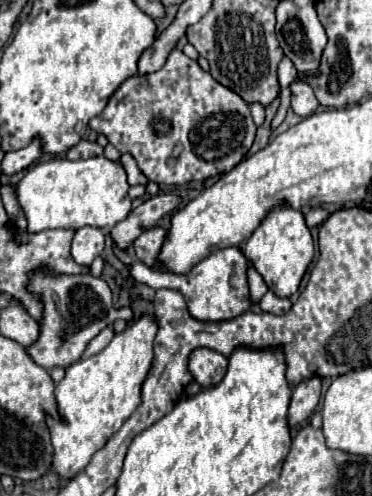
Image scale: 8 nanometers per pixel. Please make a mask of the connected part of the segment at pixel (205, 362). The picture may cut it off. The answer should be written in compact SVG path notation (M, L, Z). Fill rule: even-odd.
M197 348L189 356L189 370L203 390L217 386L225 372L229 360L211 348Z

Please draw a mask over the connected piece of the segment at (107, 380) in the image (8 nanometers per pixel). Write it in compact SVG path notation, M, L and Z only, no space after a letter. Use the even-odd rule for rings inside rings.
M141 314L123 332L115 334L105 350L87 360L79 360L65 370L65 378L55 388L55 400L65 424L47 418L55 448L53 468L65 480L83 470L91 462L93 454L107 444L107 440L139 406L141 386L153 366L155 332L157 318Z

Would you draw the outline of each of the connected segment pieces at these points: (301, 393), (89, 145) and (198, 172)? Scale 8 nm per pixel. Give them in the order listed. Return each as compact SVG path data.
M313 376L313 378L301 382L293 390L293 396L291 396L291 404L289 404L289 412L287 412L289 426L297 426L305 418L309 418L311 412L315 410L315 406L319 404L319 396L321 396L321 378L319 376Z
M81 140L79 144L75 144L73 148L67 150L67 158L69 160L79 160L79 158L91 158L91 156L101 156L103 148L97 142L89 142L89 140Z
M179 48L169 54L165 66L159 72L127 78L109 98L105 110L89 120L89 126L95 132L105 134L119 152L133 154L147 180L171 186L181 186L191 180L205 180L215 174L229 172L245 158L257 130L249 104L239 94L219 84L197 64L197 60L187 58Z

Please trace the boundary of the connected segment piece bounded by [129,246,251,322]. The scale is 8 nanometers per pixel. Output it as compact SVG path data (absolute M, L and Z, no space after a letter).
M221 248L209 254L205 260L195 264L187 274L171 274L163 270L147 268L143 262L131 266L131 276L147 284L149 288L175 288L185 296L189 314L199 322L221 322L231 320L249 310L249 286L247 286L247 260L239 248Z

